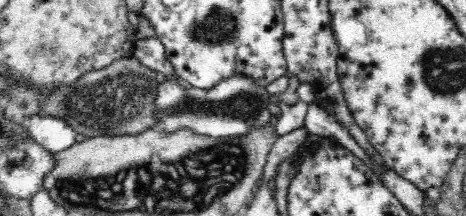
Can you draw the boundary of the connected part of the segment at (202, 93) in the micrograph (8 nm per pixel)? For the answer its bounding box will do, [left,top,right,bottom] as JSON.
[152,75,272,138]

